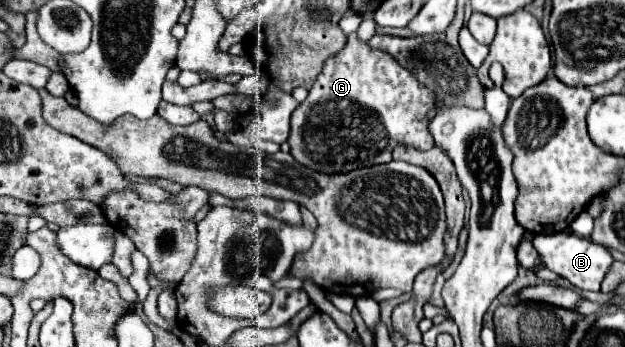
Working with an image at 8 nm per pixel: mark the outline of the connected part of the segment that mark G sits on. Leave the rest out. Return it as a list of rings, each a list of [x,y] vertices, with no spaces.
[[[350,33],[344,49],[326,59],[322,73],[316,77],[308,97],[292,113],[292,129],[288,137],[290,153],[304,167],[328,175],[390,163],[396,145],[410,145],[420,151],[428,151],[434,145],[428,123],[436,111],[436,93],[432,89],[422,85],[414,73],[402,67],[386,51],[372,49],[366,41],[360,41],[356,33]]]

